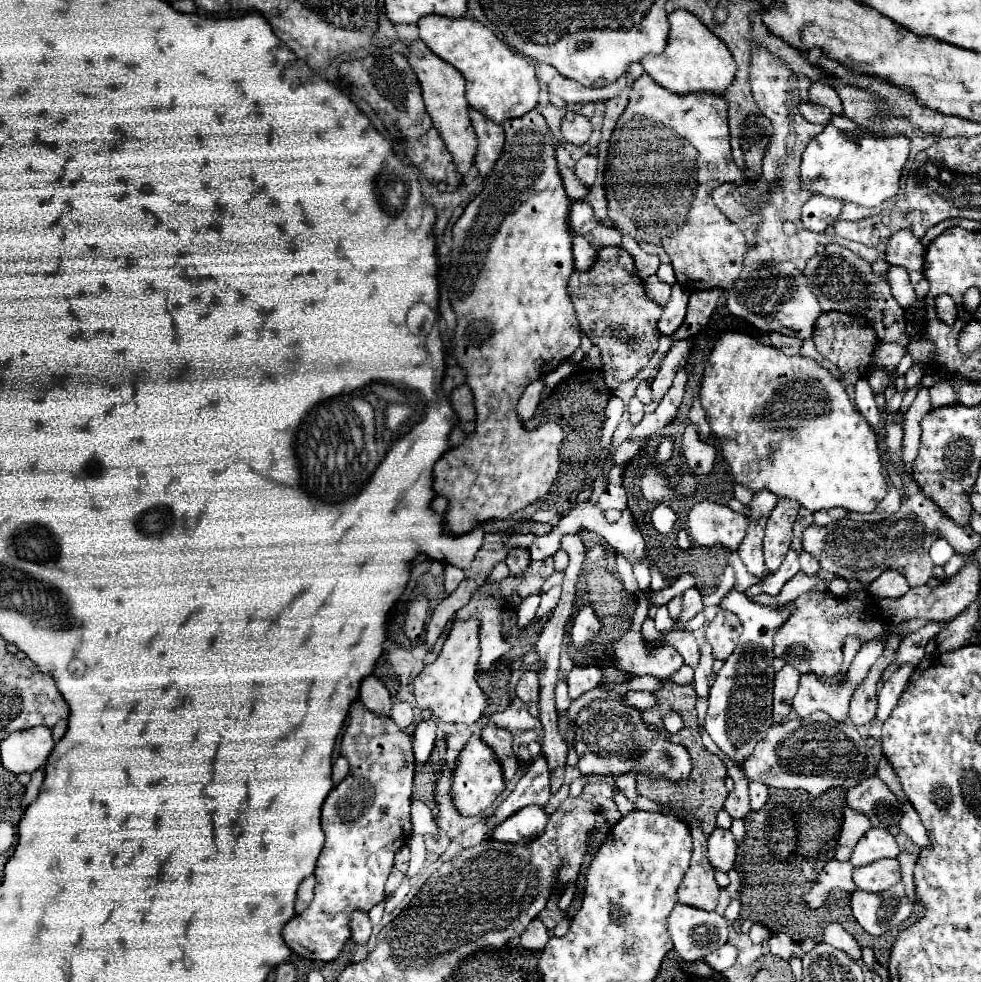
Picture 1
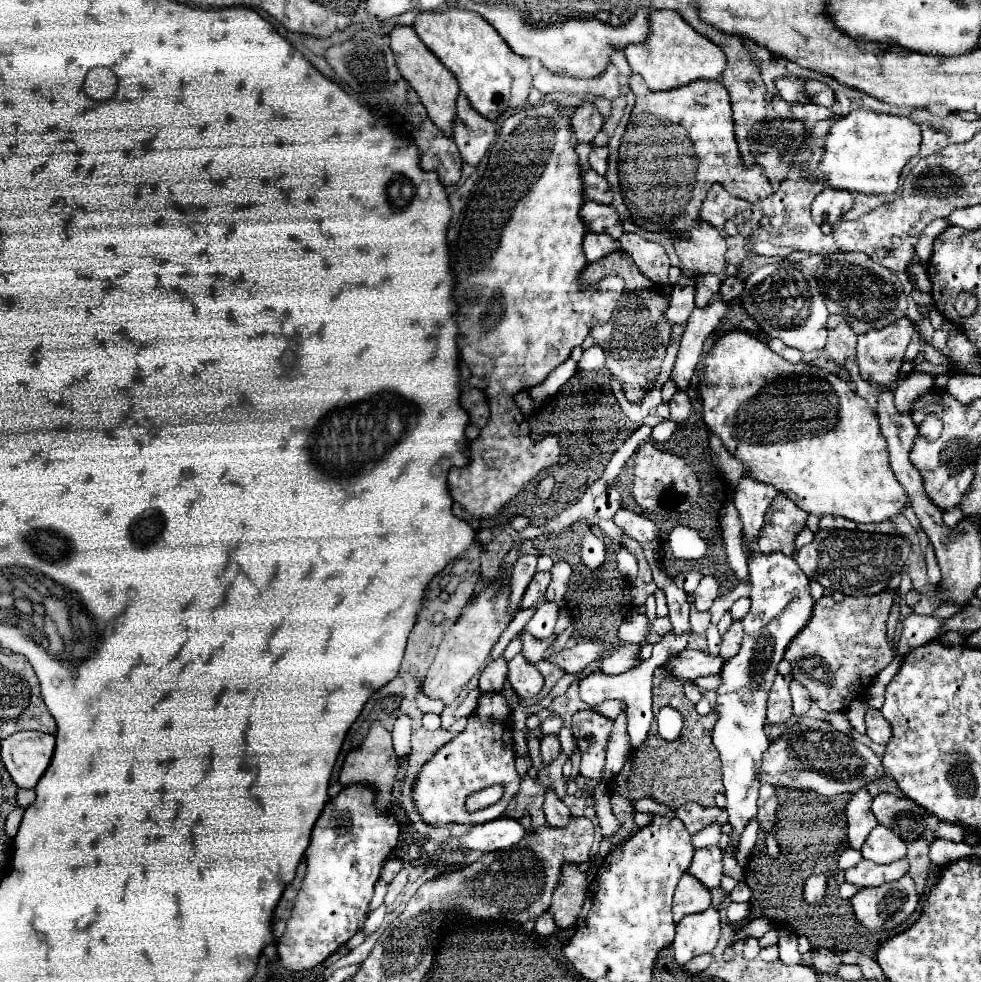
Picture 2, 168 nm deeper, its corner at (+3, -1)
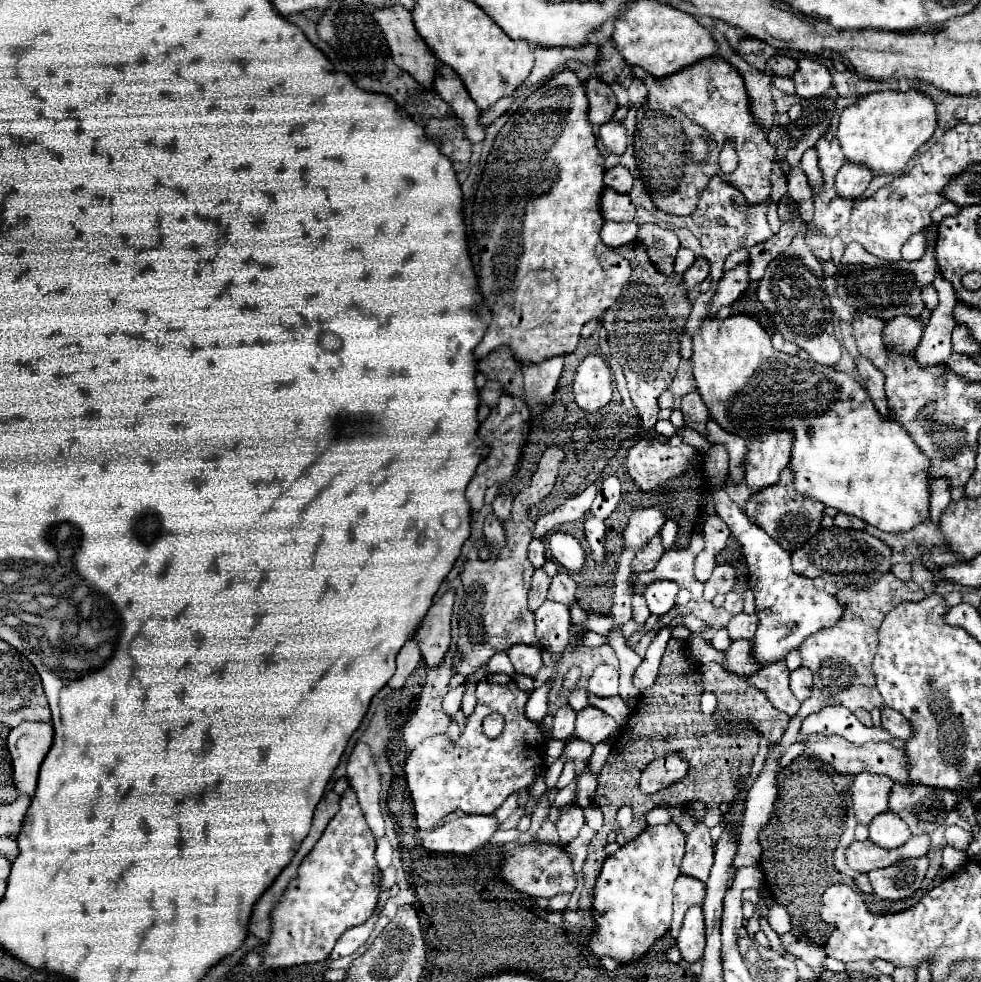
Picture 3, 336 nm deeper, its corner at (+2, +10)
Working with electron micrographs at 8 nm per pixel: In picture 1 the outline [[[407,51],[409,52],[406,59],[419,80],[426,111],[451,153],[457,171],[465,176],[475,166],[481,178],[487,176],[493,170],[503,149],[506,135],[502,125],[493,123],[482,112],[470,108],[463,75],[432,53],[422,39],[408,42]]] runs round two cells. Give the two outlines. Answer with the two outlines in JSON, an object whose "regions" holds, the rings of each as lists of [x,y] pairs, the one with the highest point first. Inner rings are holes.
{"regions":[[[[422,39],[408,42],[407,51],[406,59],[419,80],[426,111],[451,153],[457,171],[465,176],[474,167],[477,148],[475,131],[468,115],[470,105],[466,98],[466,81],[457,69],[432,53]]],[[[469,108],[468,115],[477,139],[474,166],[483,178],[491,173],[498,161],[506,135],[502,125],[493,123],[477,109]]]]}

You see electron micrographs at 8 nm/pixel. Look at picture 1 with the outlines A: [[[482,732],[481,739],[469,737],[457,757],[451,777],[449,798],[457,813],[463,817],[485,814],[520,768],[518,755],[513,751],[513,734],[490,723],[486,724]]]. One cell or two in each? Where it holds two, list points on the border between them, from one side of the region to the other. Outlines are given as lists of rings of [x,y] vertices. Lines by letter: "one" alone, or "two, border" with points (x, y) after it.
A: two, border (481, 737), (498, 757), (506, 782)

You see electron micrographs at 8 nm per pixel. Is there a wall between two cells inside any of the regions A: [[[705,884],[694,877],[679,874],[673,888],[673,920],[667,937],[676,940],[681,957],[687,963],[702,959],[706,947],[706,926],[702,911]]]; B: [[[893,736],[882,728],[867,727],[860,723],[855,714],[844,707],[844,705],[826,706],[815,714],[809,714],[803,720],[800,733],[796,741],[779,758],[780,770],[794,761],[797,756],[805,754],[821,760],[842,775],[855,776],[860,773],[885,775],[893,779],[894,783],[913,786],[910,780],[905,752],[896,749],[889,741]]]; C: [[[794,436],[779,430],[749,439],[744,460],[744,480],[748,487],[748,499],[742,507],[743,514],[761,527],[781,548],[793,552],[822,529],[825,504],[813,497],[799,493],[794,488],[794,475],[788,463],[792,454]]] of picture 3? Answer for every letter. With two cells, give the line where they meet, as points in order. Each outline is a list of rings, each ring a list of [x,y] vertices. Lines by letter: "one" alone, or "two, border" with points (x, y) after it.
A: two, border (701, 906), (694, 904), (686, 912), (675, 939)
B: two, border (888, 743), (870, 741), (856, 744), (836, 734), (811, 734), (804, 742), (804, 753)
C: two, border (787, 466), (779, 473), (778, 478), (773, 484), (750, 494)

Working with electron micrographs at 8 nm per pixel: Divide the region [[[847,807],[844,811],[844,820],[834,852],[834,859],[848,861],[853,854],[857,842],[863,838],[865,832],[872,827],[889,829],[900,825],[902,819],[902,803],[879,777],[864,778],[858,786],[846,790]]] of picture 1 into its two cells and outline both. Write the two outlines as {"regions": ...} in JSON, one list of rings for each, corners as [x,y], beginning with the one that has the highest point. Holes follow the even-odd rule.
{"regions":[[[[877,776],[864,778],[858,786],[848,788],[846,802],[870,819],[872,827],[889,829],[900,825],[902,803]]],[[[847,806],[844,811],[844,820],[836,844],[834,859],[839,861],[850,860],[857,842],[871,828],[872,823],[870,819],[862,812],[856,811],[855,808]]]]}

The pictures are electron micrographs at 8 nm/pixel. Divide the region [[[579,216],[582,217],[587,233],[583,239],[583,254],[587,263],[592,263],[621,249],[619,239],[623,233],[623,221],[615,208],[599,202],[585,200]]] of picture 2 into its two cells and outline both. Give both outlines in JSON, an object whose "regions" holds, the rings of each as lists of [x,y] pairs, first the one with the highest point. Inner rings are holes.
{"regions":[[[[585,200],[580,208],[579,216],[582,217],[587,232],[607,235],[613,240],[619,240],[625,232],[622,218],[610,205]]],[[[587,232],[583,239],[583,254],[587,263],[592,263],[610,254],[613,250],[621,249],[619,240],[613,240],[610,236]]]]}

